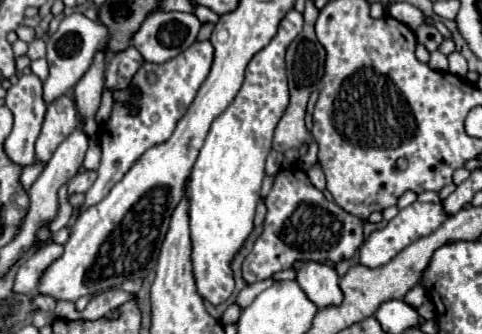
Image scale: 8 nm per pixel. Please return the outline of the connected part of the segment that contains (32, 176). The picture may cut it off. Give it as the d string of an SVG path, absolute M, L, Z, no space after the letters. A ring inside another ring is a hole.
M35 160L33 164L29 164L25 170L23 170L23 174L21 174L21 184L23 184L23 188L27 190L27 188L31 188L31 184L37 180L37 176L41 174L41 170L45 168L45 162L41 162L41 160Z

